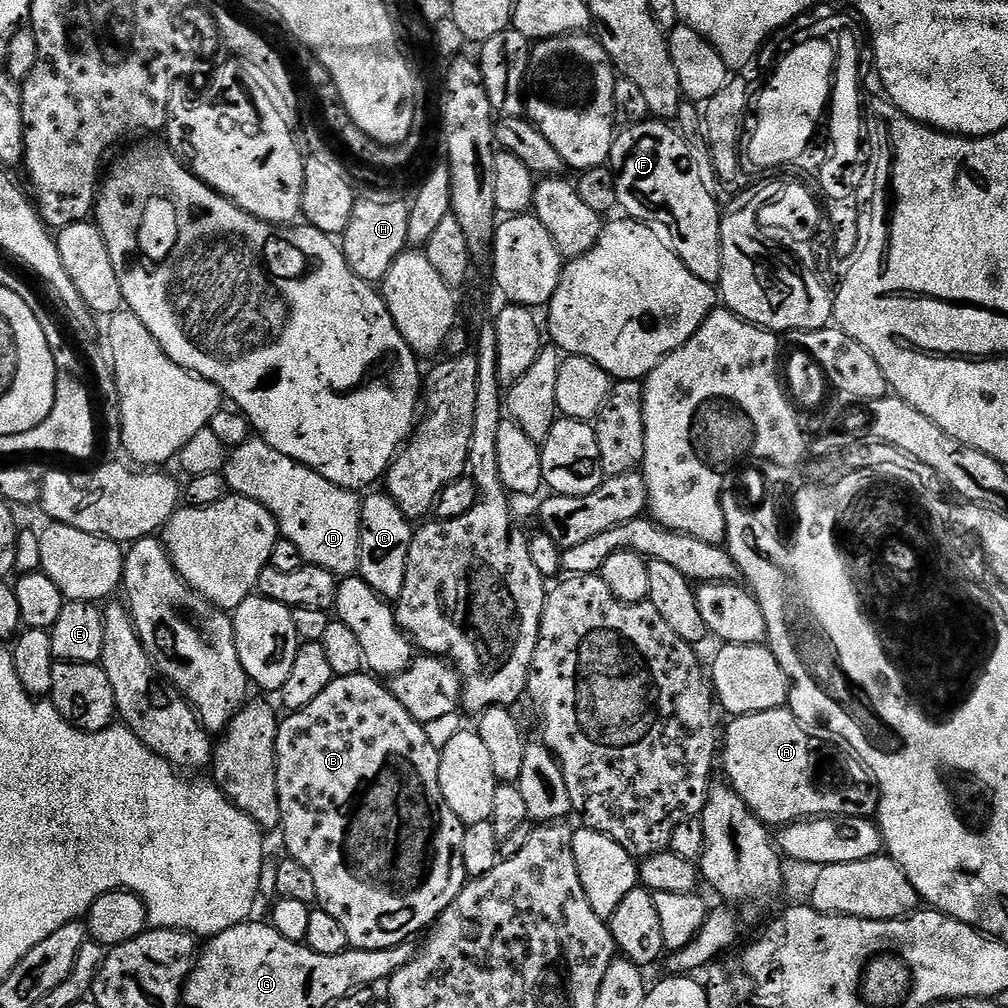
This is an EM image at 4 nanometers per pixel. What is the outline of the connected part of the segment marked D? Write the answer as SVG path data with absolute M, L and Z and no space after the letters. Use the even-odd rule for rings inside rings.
M249 438L242 446L231 449L228 461L224 463L224 477L228 483L229 493L245 496L270 510L276 520L279 535L294 542L306 564L325 568L337 578L357 575L360 571L360 501L361 497L353 489L343 488L318 474L315 468L298 464L286 454L278 454L274 446L265 440Z

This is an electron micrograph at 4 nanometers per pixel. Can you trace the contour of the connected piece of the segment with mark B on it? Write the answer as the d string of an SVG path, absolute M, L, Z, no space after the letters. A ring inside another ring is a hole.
M372 674L337 676L332 679L330 686L326 686L326 690L322 690L322 694L318 694L318 698L314 698L314 702L310 702L310 706L302 706L302 710L297 712L288 712L281 719L276 743L278 802L282 806L278 832L284 835L284 848L288 851L285 853L314 878L316 904L342 925L349 948L382 950L405 943L412 938L408 936L415 932L423 933L435 924L446 906L450 906L450 902L454 902L454 898L458 898L463 890L466 877L462 866L462 838L466 825L460 821L458 814L454 814L454 810L450 810L450 806L446 806L446 798L442 798L442 786L438 782L439 769L439 751L430 746L424 725L410 718L410 714L406 714L406 706L394 698L391 687Z

